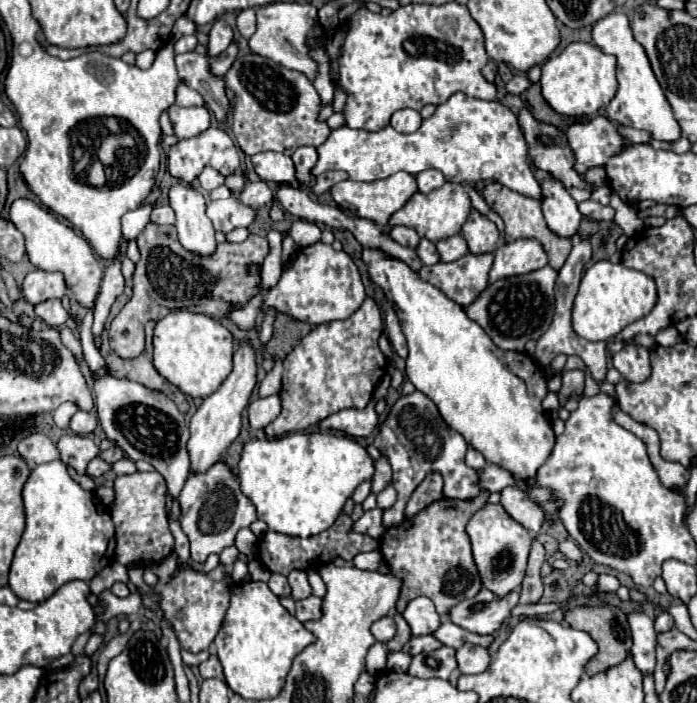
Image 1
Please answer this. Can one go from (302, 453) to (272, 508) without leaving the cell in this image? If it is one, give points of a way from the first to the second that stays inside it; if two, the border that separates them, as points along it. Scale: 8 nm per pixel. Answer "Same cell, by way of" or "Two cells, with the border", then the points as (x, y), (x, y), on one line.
Same cell, by way of (278, 502)

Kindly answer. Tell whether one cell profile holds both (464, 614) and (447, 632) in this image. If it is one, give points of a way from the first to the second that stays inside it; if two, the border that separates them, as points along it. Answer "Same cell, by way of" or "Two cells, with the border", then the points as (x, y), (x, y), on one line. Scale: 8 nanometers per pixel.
Two cells, with the border (447, 618), (451, 619), (451, 622), (454, 622), (457, 626), (461, 626), (461, 628), (469, 630), (469, 632), (475, 634), (494, 635)

